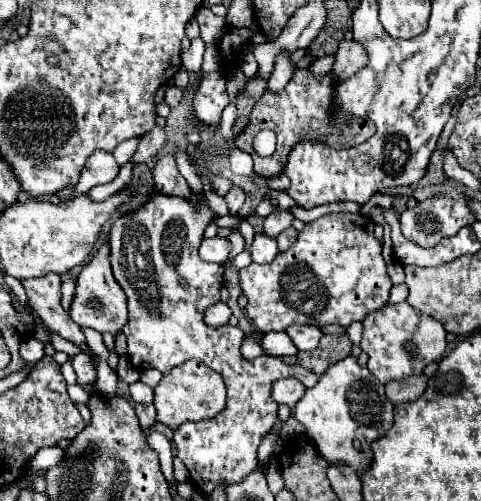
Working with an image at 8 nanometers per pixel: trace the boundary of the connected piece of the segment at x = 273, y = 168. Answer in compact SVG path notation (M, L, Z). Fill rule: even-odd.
M295 69L291 81L281 93L265 93L259 103L251 111L251 121L247 129L237 137L237 147L241 151L247 151L253 155L255 161L255 173L261 177L275 177L283 171L283 165L287 161L287 155L291 147L299 141L311 139L325 143L333 149L347 149L353 145L359 145L367 141L375 133L375 123L369 123L369 119L353 119L349 125L341 125L329 115L329 105L331 105L331 95L333 95L333 77L331 73L323 77L313 77L307 69ZM261 129L271 129L277 133L277 151L271 157L259 157L253 151L253 137Z

